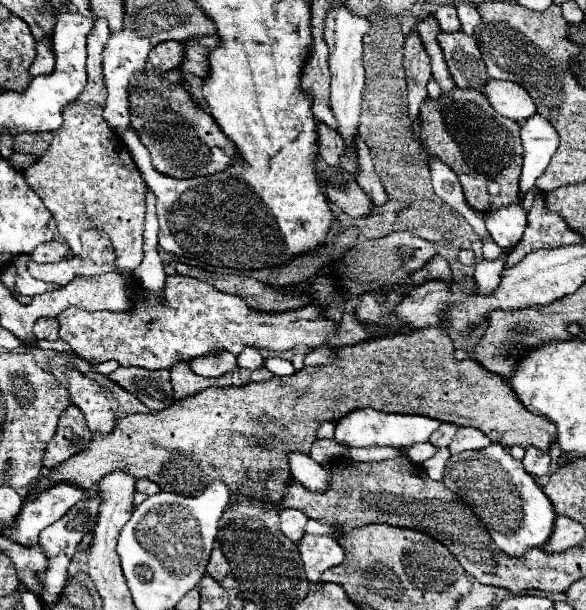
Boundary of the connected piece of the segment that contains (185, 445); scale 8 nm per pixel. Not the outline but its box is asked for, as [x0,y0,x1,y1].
[41,329,557,509]

